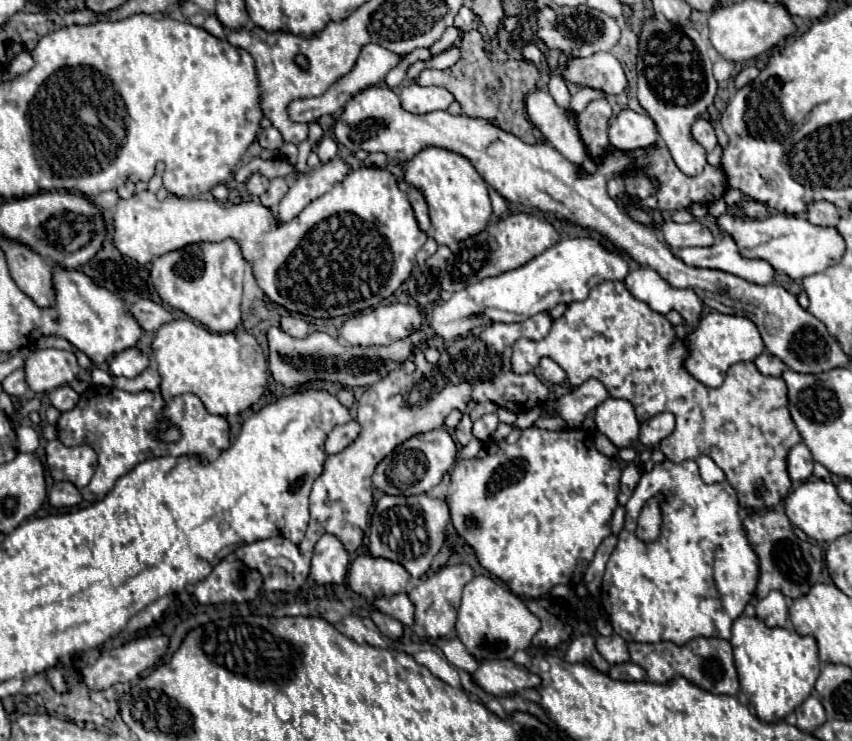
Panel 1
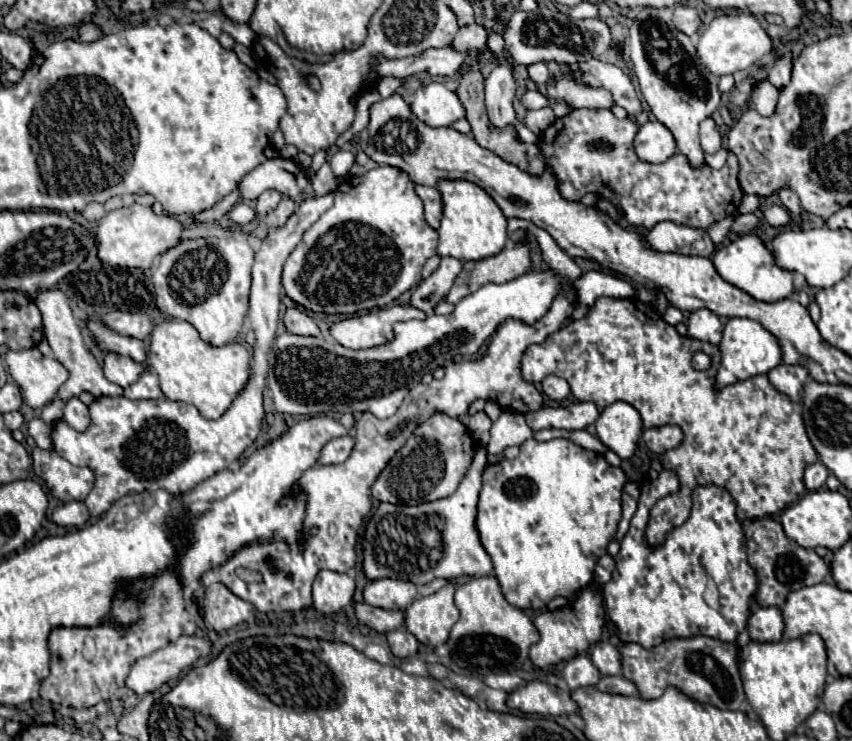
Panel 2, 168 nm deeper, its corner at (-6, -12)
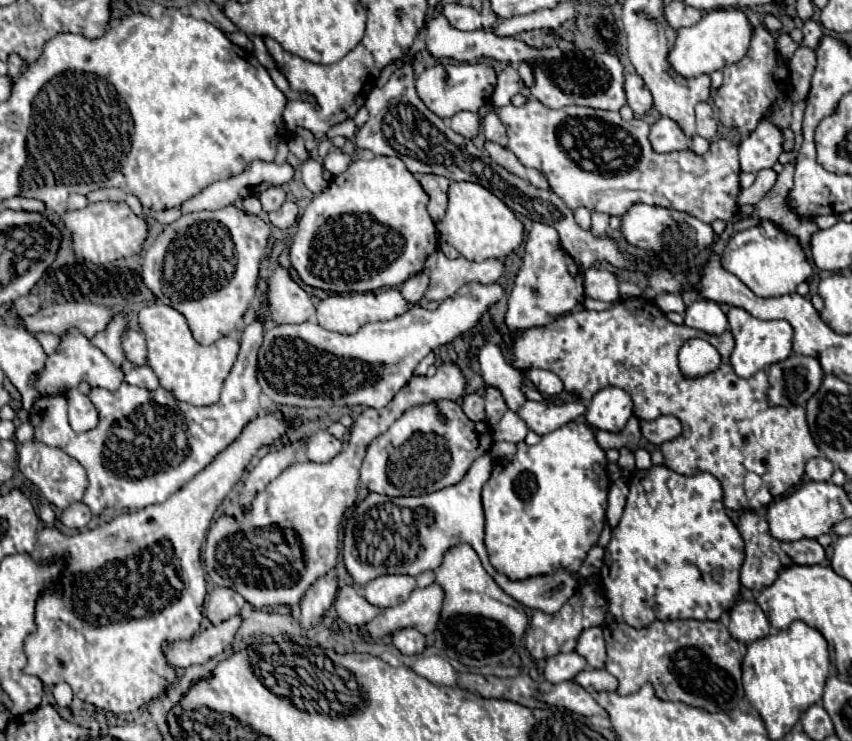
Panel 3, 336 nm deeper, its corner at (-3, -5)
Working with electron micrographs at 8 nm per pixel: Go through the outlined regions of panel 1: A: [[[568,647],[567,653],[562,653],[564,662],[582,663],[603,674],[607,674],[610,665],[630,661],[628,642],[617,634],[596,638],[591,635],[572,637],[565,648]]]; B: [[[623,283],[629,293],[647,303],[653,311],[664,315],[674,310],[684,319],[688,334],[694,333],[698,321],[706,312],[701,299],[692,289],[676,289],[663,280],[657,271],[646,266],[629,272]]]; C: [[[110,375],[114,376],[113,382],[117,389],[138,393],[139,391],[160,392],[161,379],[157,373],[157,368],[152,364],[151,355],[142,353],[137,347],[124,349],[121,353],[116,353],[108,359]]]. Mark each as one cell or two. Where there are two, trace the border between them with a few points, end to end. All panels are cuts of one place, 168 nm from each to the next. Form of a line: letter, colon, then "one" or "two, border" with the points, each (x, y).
A: two, border (594, 638), (596, 651), (609, 665)
B: one
C: two, border (151, 364), (135, 376), (118, 375), (114, 377)

